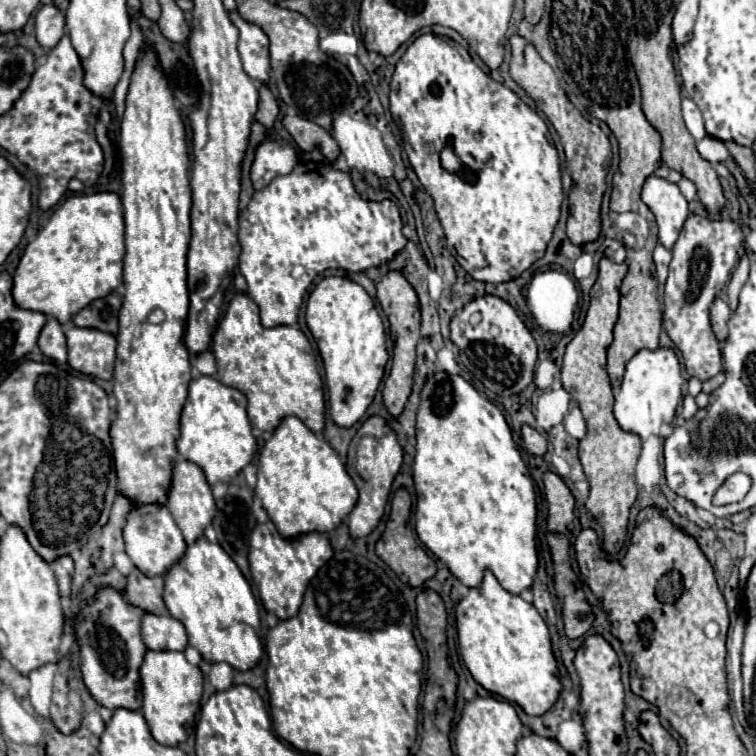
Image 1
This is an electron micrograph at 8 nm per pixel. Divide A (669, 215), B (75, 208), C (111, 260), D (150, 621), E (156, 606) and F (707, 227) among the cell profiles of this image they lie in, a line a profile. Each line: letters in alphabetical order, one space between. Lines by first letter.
A
B C
D
E
F

